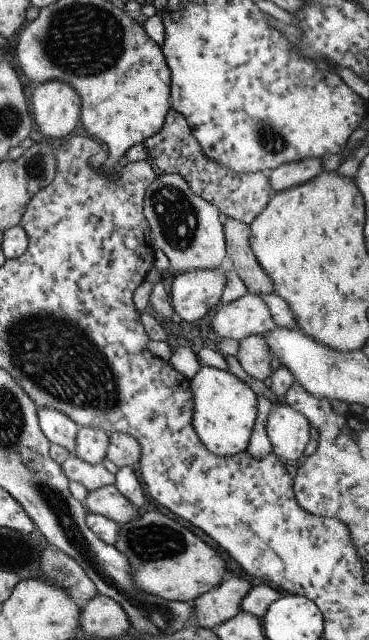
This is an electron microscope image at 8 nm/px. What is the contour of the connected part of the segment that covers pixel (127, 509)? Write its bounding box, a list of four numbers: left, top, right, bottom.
[82,485,139,524]

